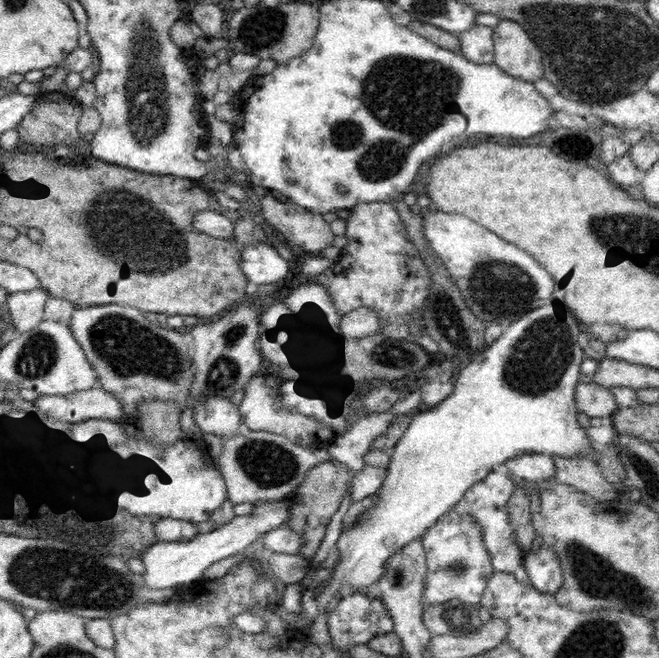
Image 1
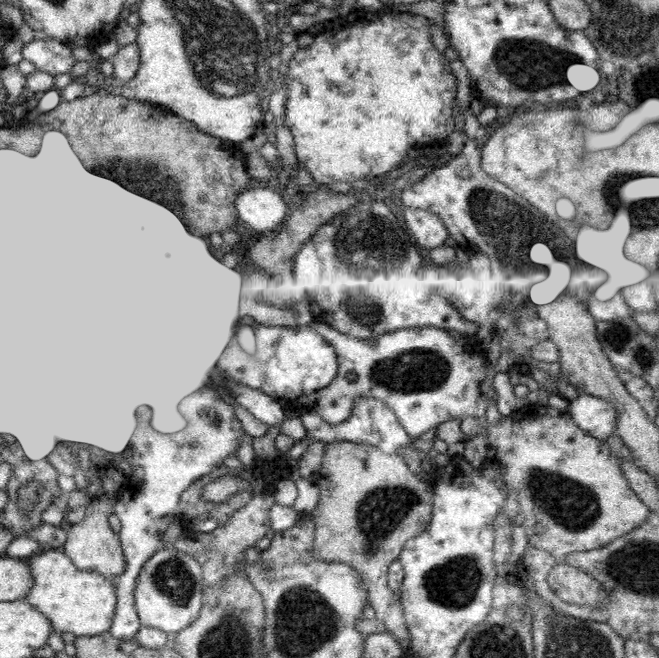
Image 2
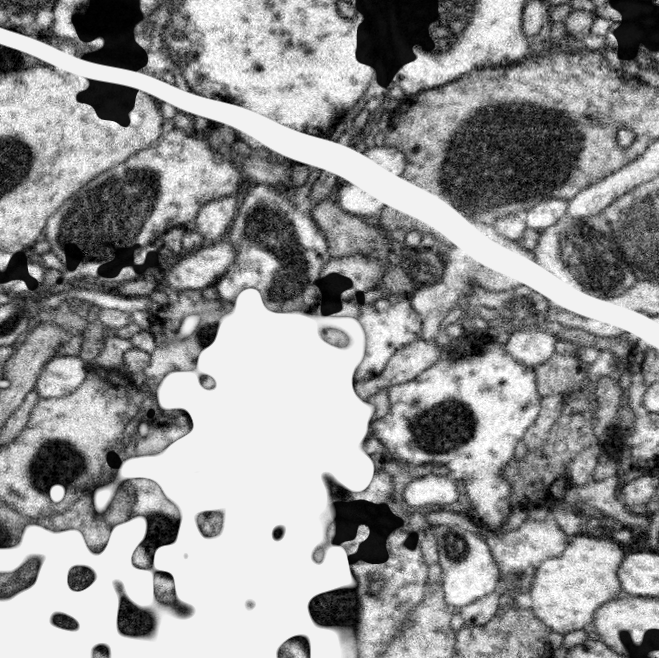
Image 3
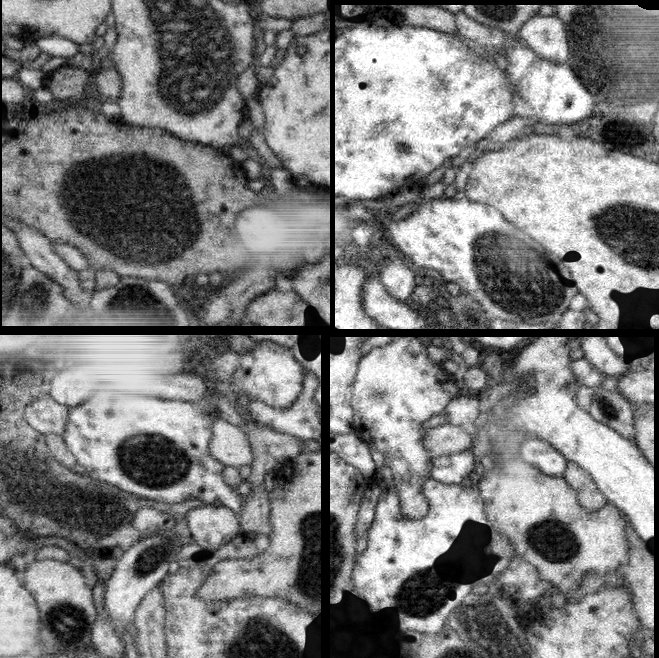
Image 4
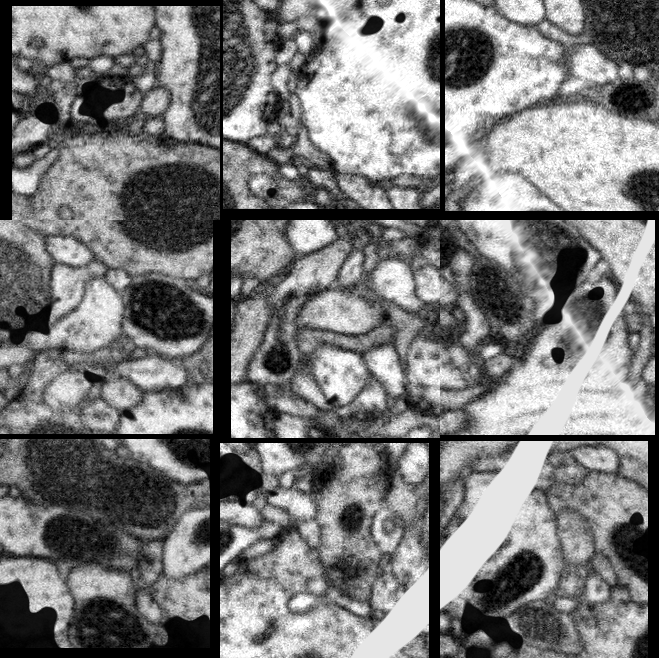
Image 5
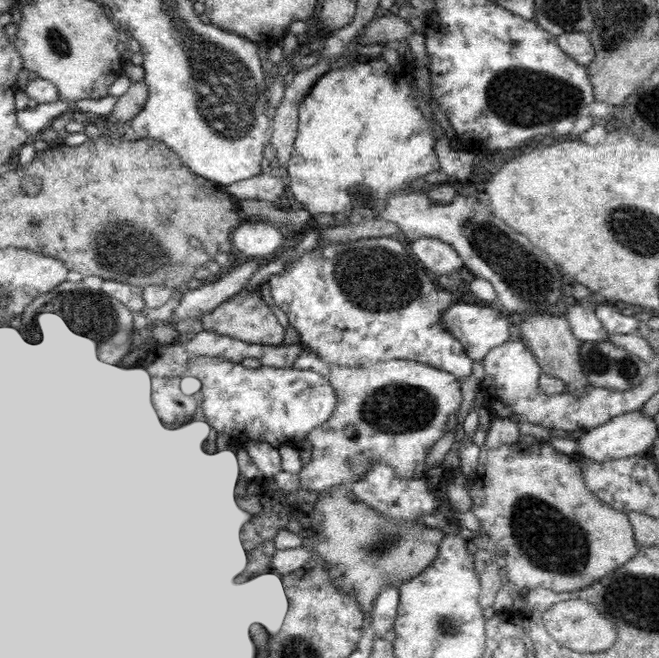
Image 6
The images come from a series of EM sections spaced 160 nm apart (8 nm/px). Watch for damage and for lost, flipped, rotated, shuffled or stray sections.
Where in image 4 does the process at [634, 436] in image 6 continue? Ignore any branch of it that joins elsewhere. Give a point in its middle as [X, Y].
[543, 457]

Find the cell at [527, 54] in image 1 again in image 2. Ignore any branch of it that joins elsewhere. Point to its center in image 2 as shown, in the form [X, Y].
[571, 11]

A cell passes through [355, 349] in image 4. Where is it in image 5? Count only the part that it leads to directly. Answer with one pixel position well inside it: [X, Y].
[383, 363]

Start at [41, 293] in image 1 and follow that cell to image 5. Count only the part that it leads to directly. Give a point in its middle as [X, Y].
[68, 284]

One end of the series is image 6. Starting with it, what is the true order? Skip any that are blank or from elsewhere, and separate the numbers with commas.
6, 2, 3, 4, 5, 1

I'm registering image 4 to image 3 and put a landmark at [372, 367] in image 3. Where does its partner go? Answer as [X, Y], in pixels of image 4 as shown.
[227, 406]

